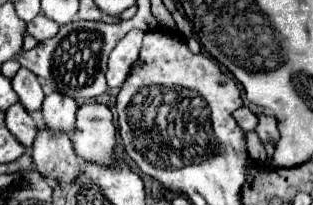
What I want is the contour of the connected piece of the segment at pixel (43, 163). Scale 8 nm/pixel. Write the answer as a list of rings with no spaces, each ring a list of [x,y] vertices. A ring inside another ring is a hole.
[[[39,122],[33,142],[33,162],[43,176],[53,176],[61,182],[71,182],[79,172],[79,162],[67,134],[51,134]]]

